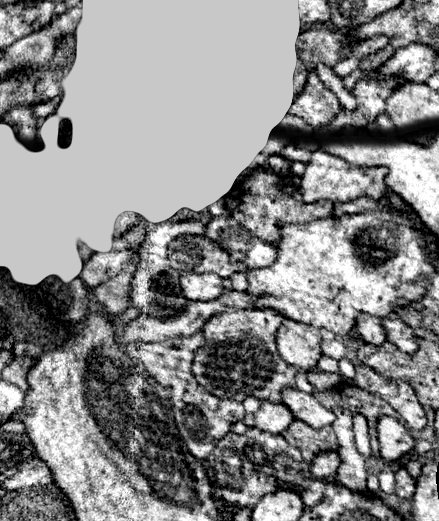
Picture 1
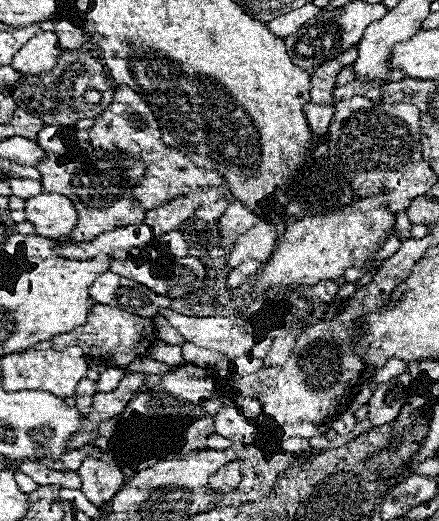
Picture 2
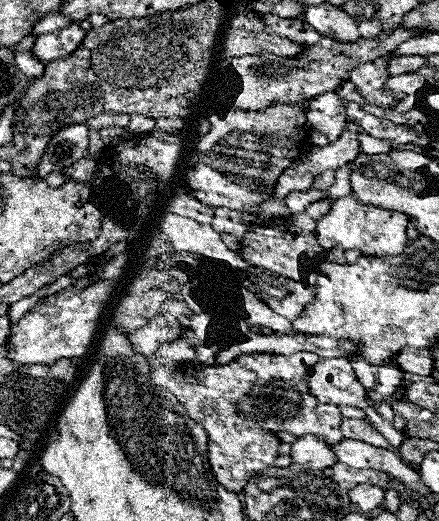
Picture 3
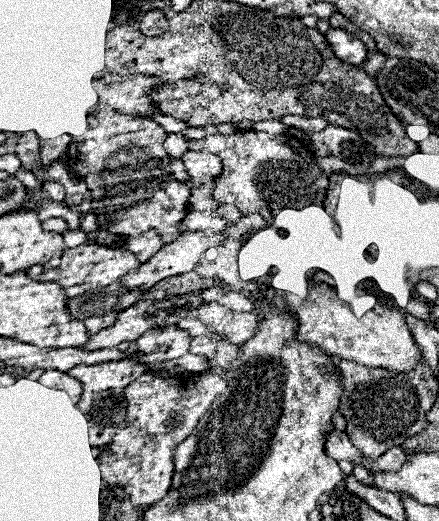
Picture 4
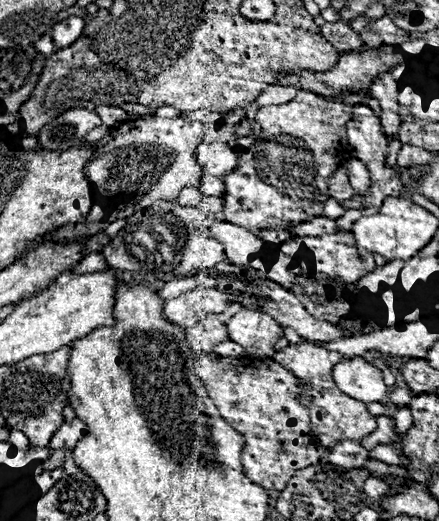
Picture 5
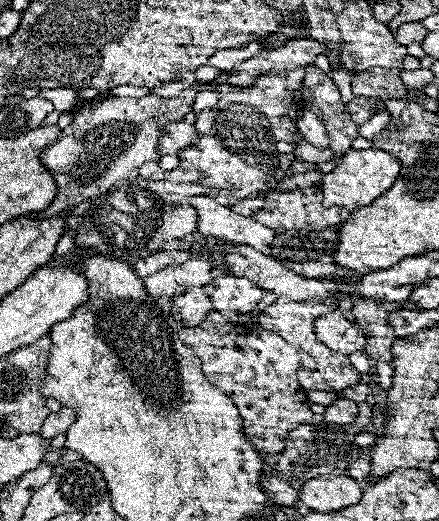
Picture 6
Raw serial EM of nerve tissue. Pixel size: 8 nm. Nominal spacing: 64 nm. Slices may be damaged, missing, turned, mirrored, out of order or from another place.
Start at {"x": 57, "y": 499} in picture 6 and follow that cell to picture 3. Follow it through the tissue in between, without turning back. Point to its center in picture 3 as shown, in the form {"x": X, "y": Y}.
{"x": 43, "y": 499}

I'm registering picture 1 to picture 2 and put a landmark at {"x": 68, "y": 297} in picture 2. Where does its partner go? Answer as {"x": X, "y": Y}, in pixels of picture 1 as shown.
{"x": 303, "y": 252}

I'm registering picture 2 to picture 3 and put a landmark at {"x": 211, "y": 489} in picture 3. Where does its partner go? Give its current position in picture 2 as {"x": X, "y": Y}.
{"x": 145, "y": 86}

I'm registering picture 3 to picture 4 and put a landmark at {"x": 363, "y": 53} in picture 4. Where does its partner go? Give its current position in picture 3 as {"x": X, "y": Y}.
{"x": 42, "y": 47}

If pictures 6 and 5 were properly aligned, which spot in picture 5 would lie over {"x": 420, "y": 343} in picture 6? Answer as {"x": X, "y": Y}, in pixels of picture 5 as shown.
{"x": 437, "y": 400}

